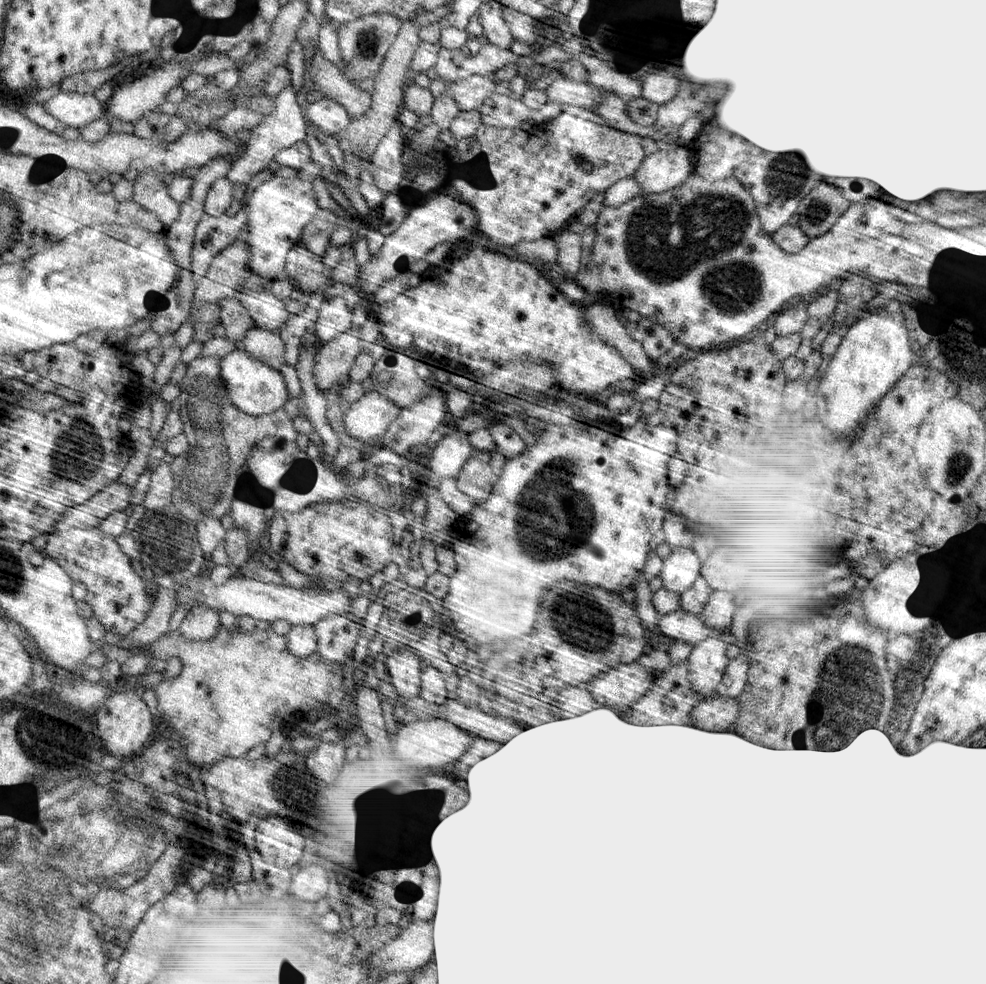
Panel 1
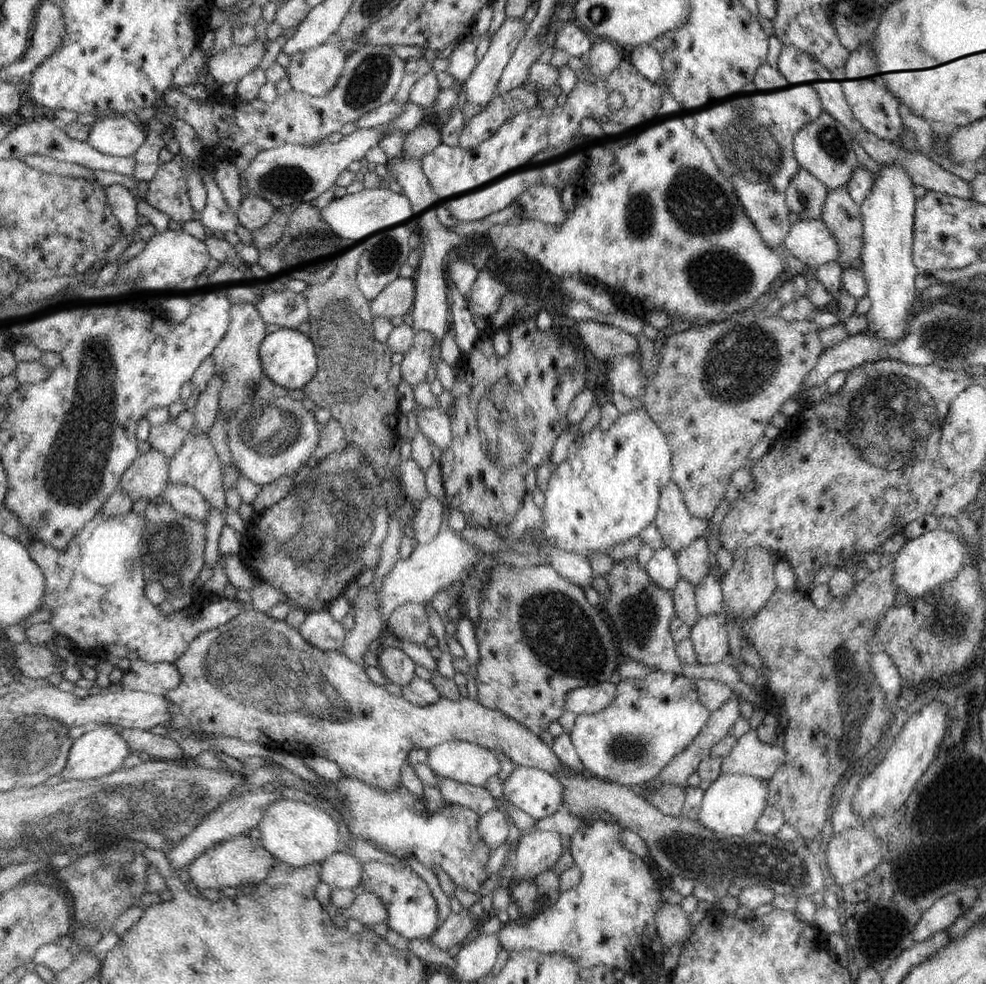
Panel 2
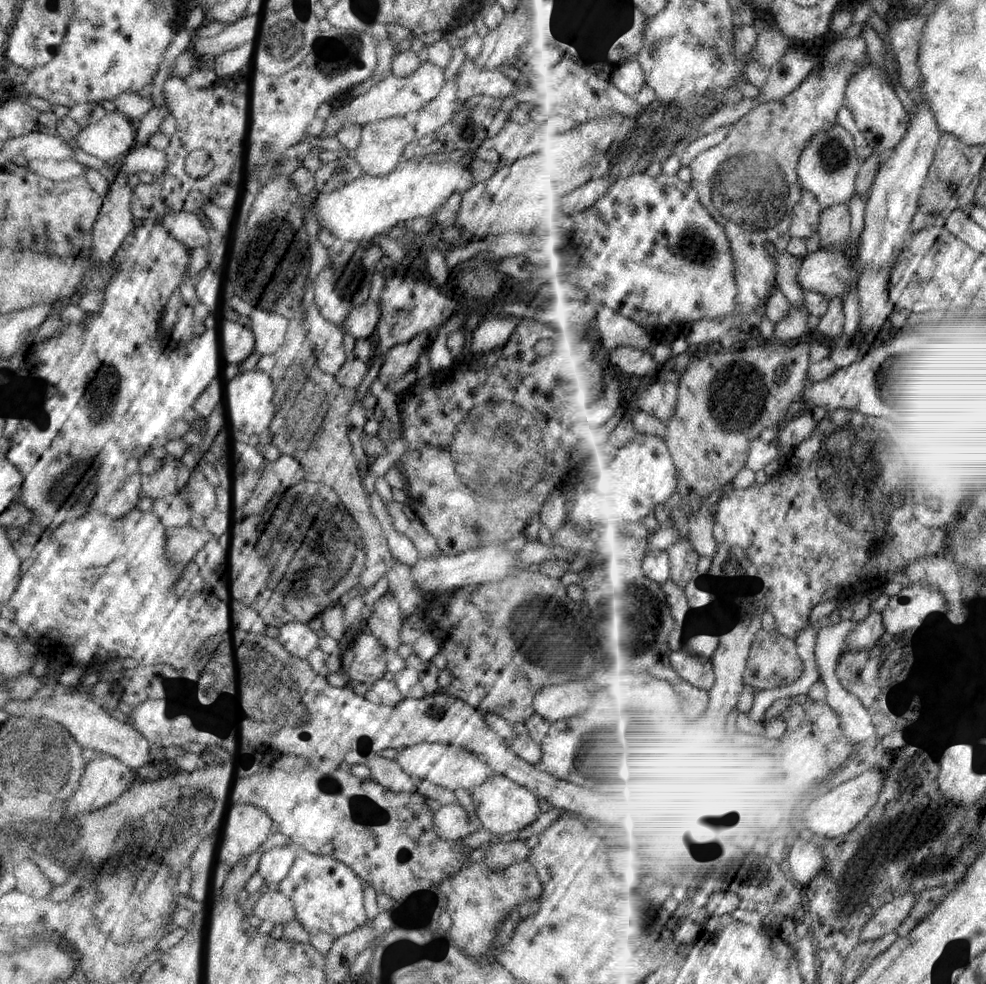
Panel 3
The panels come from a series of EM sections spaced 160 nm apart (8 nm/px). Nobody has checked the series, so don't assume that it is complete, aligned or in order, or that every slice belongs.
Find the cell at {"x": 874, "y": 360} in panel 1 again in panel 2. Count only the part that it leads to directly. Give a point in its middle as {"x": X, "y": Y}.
{"x": 887, "y": 263}

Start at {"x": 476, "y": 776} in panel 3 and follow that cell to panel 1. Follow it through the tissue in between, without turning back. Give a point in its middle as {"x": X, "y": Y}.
{"x": 422, "y": 744}

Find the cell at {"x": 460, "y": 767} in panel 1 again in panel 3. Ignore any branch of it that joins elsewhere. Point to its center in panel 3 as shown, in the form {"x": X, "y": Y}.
{"x": 504, "y": 806}

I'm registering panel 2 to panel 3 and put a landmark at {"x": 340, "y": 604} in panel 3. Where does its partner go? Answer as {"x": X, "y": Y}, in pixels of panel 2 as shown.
{"x": 364, "y": 589}

